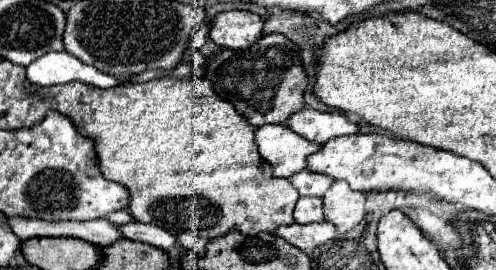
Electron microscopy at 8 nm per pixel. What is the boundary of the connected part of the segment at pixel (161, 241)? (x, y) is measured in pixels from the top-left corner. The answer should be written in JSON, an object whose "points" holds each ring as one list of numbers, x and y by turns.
{"points":[[131,220,127,224,121,224,117,226,117,230,127,238,127,240,137,240,137,242,145,242,145,244,153,244,161,250,167,250,177,242,175,236,171,236,169,232,165,232,163,228,155,226,155,224,143,224,143,222,137,222,137,220]]}

